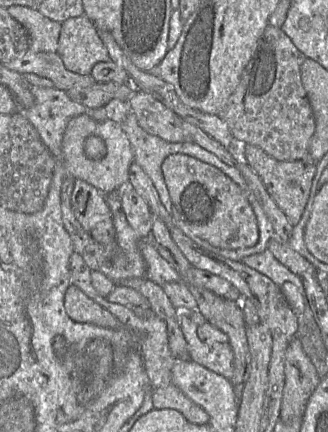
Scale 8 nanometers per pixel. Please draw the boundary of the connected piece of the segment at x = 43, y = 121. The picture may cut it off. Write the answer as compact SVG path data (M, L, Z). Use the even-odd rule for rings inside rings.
M31 87L31 91L34 105L23 114L55 158L60 158L63 134L70 119L84 114L98 122L108 119L105 106L89 109L55 87Z

